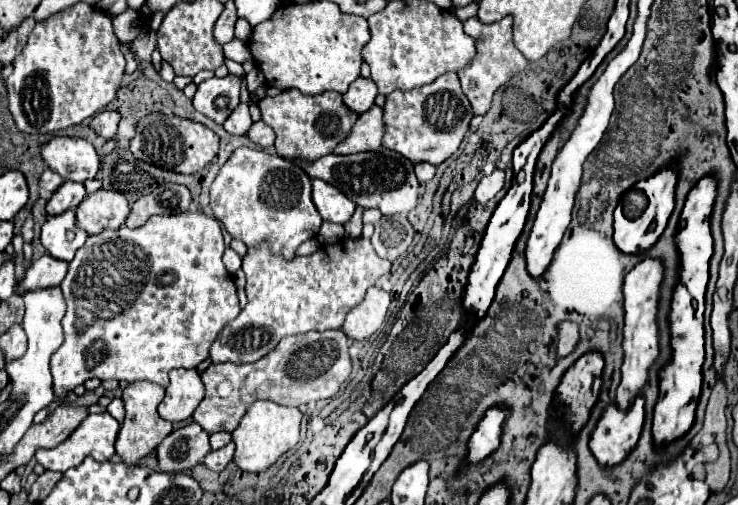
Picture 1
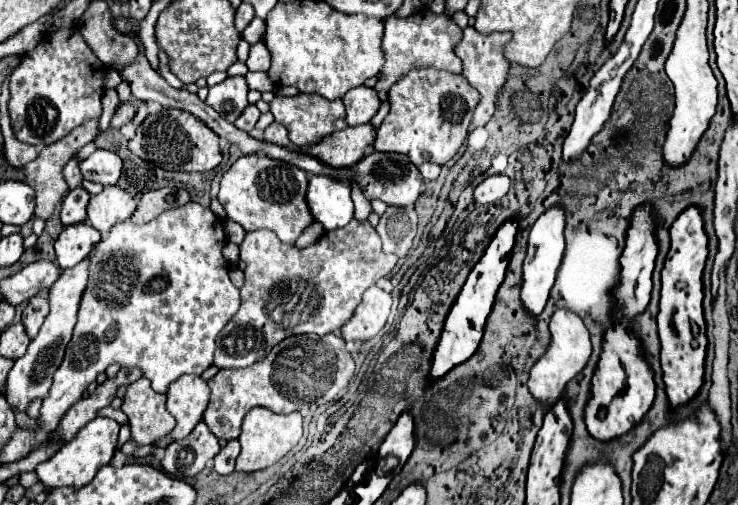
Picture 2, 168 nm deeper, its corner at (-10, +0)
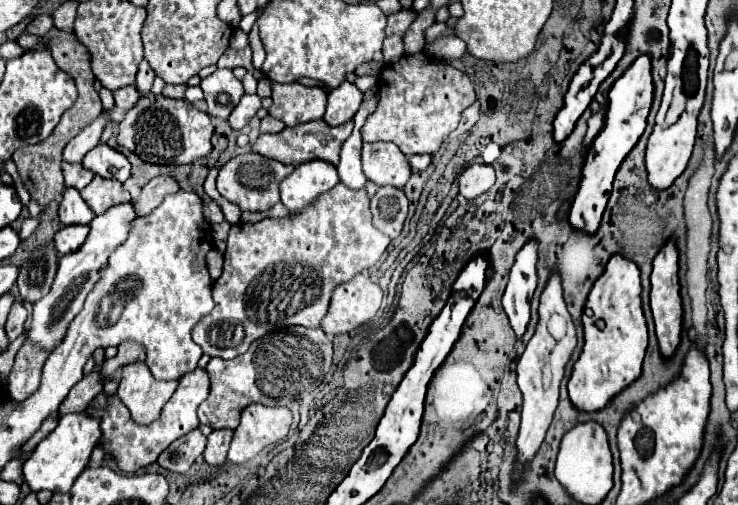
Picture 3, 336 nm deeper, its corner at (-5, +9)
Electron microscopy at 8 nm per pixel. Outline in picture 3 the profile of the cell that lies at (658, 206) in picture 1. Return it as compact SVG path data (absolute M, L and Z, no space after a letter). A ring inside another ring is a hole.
M613 255L603 275L593 283L585 309L591 311L583 315L585 345L573 365L567 389L569 399L577 409L599 411L613 395L641 375L641 363L647 349L647 325L641 309L639 267L621 255Z

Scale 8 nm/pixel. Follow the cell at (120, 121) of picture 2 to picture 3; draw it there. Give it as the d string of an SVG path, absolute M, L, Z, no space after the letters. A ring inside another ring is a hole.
M127 85L127 87L117 89L117 91L113 93L113 97L115 97L115 107L117 107L117 109L129 111L129 107L133 107L141 95L139 95L139 91L137 91L135 85Z

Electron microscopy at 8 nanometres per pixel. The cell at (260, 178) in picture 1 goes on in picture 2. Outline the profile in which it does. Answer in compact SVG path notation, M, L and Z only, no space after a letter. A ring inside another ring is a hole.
M242 156L220 182L218 200L226 210L226 216L238 222L246 232L268 228L278 234L286 244L294 244L298 236L314 222L314 216L306 202L308 176L298 166L272 160L268 156Z

